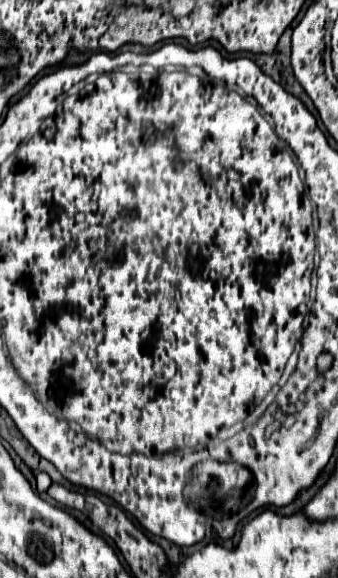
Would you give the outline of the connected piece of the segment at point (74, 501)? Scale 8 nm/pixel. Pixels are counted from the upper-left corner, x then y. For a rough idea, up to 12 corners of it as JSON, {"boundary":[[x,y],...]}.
{"boundary":[[53,484],[47,494],[67,508],[85,512],[85,496]]}

